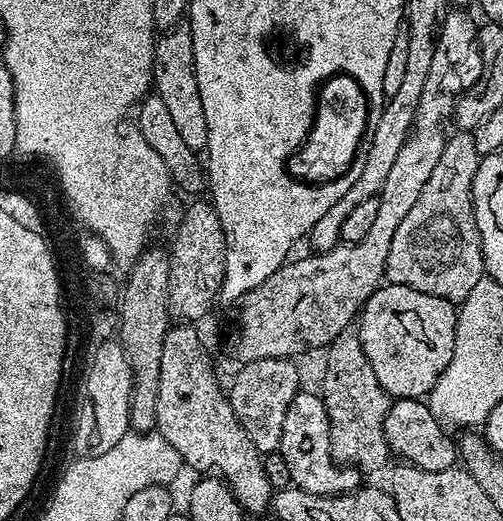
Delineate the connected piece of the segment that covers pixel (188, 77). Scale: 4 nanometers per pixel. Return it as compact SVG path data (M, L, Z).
M191 23L175 24L157 39L156 53L152 59L152 83L155 95L162 98L170 119L174 121L174 127L182 137L182 142L186 142L186 146L190 146L192 152L203 153L208 146L208 131L206 110L202 110L202 94L198 94Z

